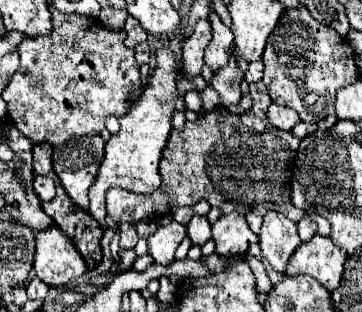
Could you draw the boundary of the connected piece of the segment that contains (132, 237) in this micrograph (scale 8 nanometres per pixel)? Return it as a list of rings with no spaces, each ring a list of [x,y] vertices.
[[[120,224],[120,248],[124,250],[134,248],[136,242],[138,242],[138,234],[134,224]]]

